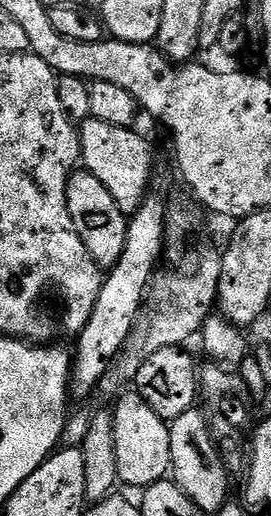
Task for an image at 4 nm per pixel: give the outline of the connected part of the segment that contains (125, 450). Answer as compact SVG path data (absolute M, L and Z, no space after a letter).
M126 390L117 397L118 405L112 408L114 413L114 433L116 434L116 466L118 479L130 488L144 490L149 484L157 480L167 479L171 471L172 445L170 438L170 424L140 398L140 394L133 390Z

